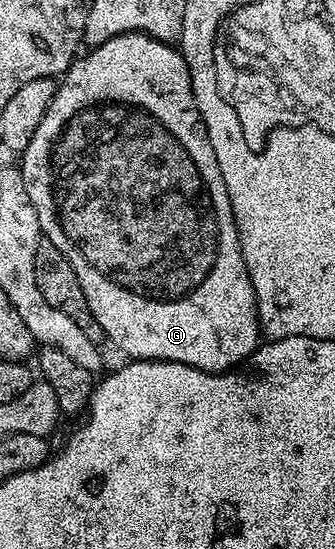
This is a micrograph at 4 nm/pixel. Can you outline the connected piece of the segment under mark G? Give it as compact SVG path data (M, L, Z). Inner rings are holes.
M124 33L115 39L111 39L102 45L94 45L88 50L90 53L78 56L73 64L65 70L60 78L55 95L51 99L51 107L47 107L47 115L43 115L43 123L35 127L35 135L31 135L31 143L27 143L24 153L19 157L19 168L23 175L23 183L27 187L27 195L31 195L31 207L35 207L35 215L39 215L39 227L44 240L55 243L59 251L71 263L75 275L79 279L79 287L87 299L87 307L91 315L95 315L97 322L103 327L106 338L117 349L126 353L126 358L138 361L177 361L180 365L190 365L196 369L202 369L204 373L223 373L244 363L250 355L257 350L262 340L261 324L257 322L257 300L255 299L255 287L251 283L251 275L247 275L247 267L243 263L243 251L239 243L239 231L231 211L231 199L227 195L227 183L223 183L223 175L219 175L219 162L215 159L215 150L211 148L211 139L207 139L207 131L203 127L203 119L195 107L195 95L191 91L191 71L183 59L180 48L172 44L155 41L145 33Z

